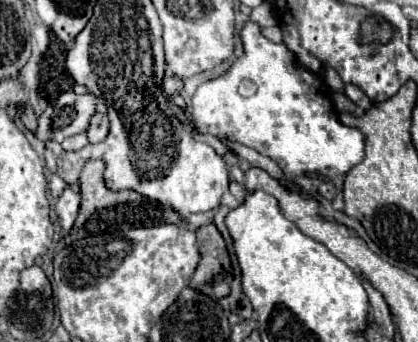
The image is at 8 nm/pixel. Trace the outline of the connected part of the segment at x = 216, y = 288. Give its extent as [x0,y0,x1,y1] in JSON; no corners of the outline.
[188,224,232,300]

